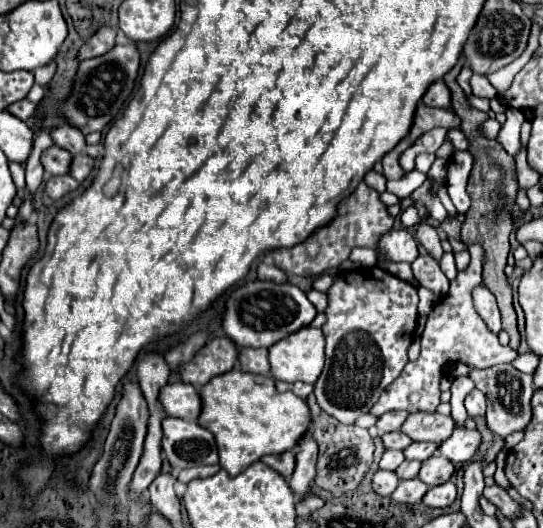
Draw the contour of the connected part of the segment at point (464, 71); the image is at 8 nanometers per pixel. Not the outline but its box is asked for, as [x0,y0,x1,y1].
[456,63,472,95]

